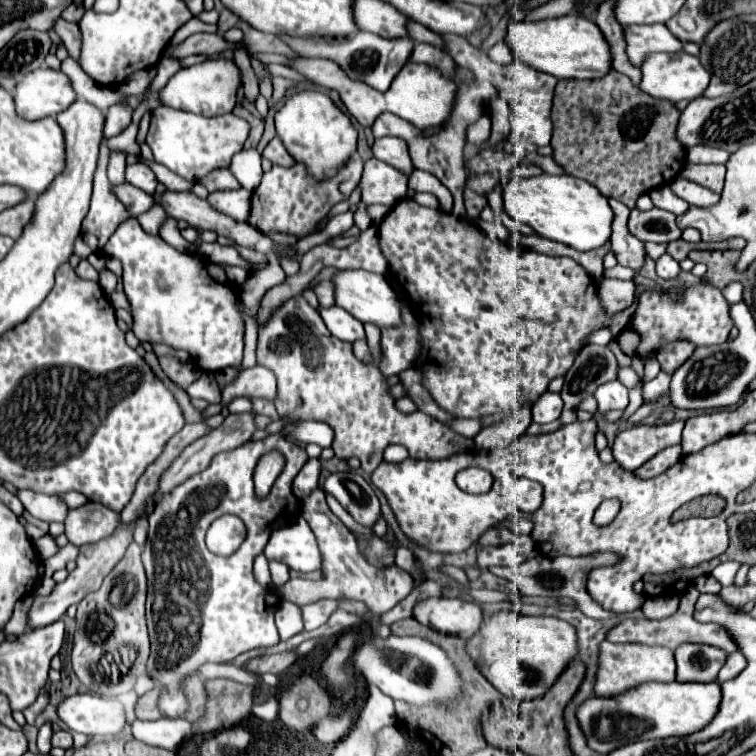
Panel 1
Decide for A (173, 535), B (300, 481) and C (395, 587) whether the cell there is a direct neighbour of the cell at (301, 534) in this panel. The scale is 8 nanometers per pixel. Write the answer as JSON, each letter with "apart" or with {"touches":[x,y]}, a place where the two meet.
{"A":{"touches":[271,535]},"B":"apart","C":{"touches":[315,539]}}

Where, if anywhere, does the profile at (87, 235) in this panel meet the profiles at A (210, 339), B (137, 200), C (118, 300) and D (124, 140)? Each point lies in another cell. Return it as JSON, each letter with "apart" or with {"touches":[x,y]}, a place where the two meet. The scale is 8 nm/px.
{"A":{"touches":[113,232]},"B":{"touches":[121,201]},"C":"apart","D":{"touches":[107,145]}}

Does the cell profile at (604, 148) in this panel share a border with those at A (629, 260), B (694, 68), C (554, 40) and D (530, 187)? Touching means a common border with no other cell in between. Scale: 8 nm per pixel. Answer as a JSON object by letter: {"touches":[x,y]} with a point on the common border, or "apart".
{"A":{"touches":[620,201]},"B":{"touches":[655,97]},"C":{"touches":[585,79]},"D":{"touches":[589,183]}}

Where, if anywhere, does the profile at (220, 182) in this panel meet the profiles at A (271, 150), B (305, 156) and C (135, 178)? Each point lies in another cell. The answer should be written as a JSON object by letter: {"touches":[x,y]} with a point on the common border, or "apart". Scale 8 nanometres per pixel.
{"A":"apart","B":"apart","C":"apart"}

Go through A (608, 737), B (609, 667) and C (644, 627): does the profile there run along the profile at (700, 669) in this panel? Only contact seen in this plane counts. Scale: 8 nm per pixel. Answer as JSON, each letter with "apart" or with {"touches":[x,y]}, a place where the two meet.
{"A":{"touches":[695,681]},"B":{"touches":[676,665]},"C":{"touches":[702,643]}}

